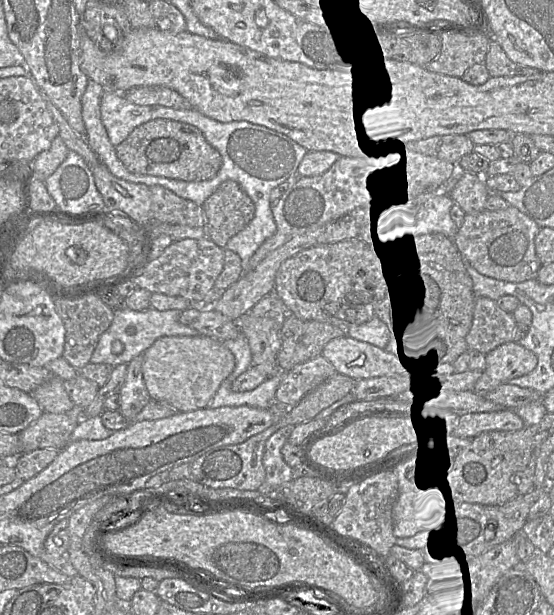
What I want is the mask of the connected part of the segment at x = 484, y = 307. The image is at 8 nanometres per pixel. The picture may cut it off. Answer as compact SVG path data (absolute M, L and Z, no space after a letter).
M477 297L465 349L487 354L502 344L513 342L516 325L512 314L499 308L496 301Z

